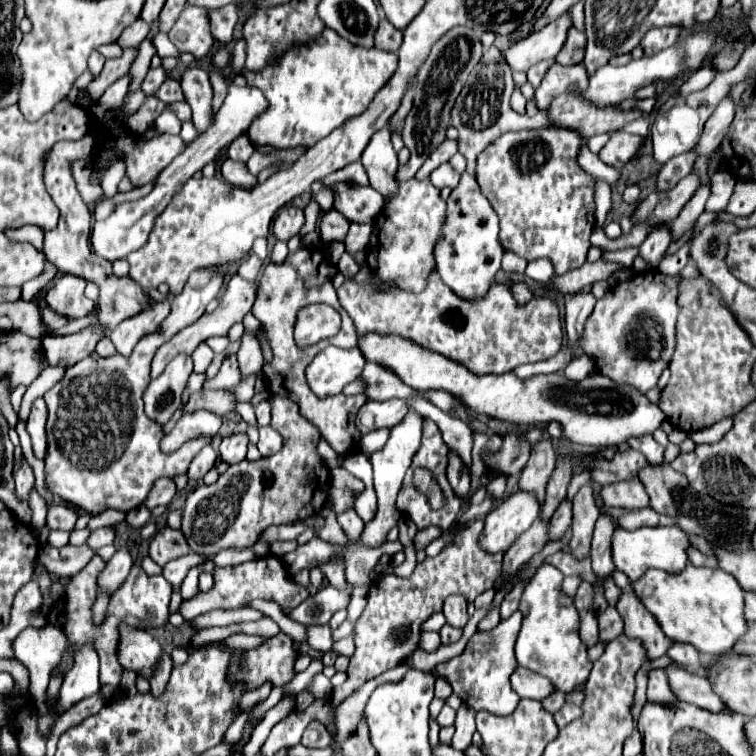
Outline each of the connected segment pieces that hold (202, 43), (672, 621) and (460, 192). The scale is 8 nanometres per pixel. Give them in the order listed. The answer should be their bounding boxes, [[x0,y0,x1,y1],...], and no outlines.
[[169,5,213,59],[631,565,745,659],[433,173,503,299]]

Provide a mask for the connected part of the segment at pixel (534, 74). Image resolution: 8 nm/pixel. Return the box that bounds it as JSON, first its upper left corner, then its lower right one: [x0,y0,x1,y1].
[527,59,553,87]

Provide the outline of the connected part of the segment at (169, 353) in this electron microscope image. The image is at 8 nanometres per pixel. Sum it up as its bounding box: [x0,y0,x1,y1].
[151,275,257,377]

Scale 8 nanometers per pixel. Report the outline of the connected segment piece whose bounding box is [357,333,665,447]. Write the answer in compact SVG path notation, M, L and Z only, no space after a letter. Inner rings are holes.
M367 333L357 339L357 347L367 361L391 369L406 385L417 391L447 391L471 411L519 427L531 427L539 423L547 425L555 421L561 425L563 437L575 445L617 447L627 443L631 437L655 433L665 421L665 413L643 393L629 385L621 387L601 373L589 375L575 383L569 381L563 373L533 375L527 379L517 377L513 371L505 375L477 375L465 365L433 353L419 343L399 335Z

